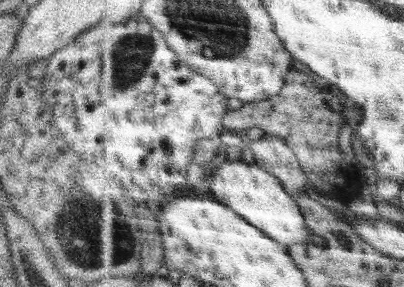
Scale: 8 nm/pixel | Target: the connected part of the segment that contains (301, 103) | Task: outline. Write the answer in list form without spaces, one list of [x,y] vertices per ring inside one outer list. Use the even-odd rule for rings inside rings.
[[[298,70],[290,72],[288,82],[279,95],[245,103],[241,109],[228,112],[222,122],[226,129],[233,131],[241,132],[255,126],[264,128],[266,134],[285,138],[300,159],[309,180],[325,197],[349,201],[362,186],[359,170],[344,160],[340,150],[340,134],[346,126],[344,116],[330,106],[326,94],[314,84],[314,80]]]

